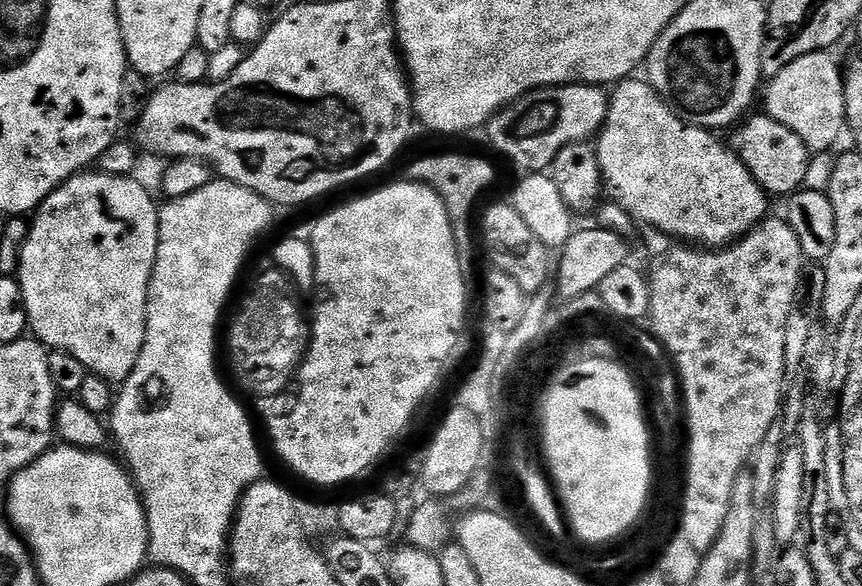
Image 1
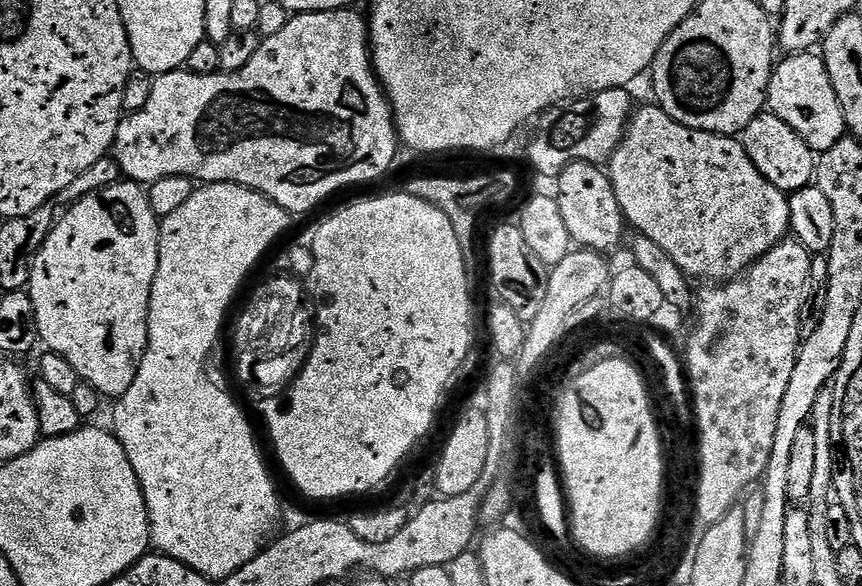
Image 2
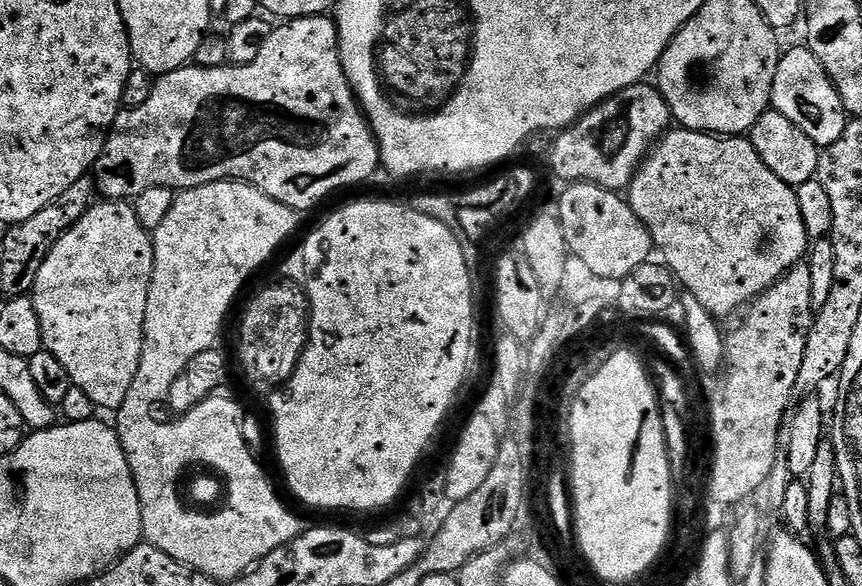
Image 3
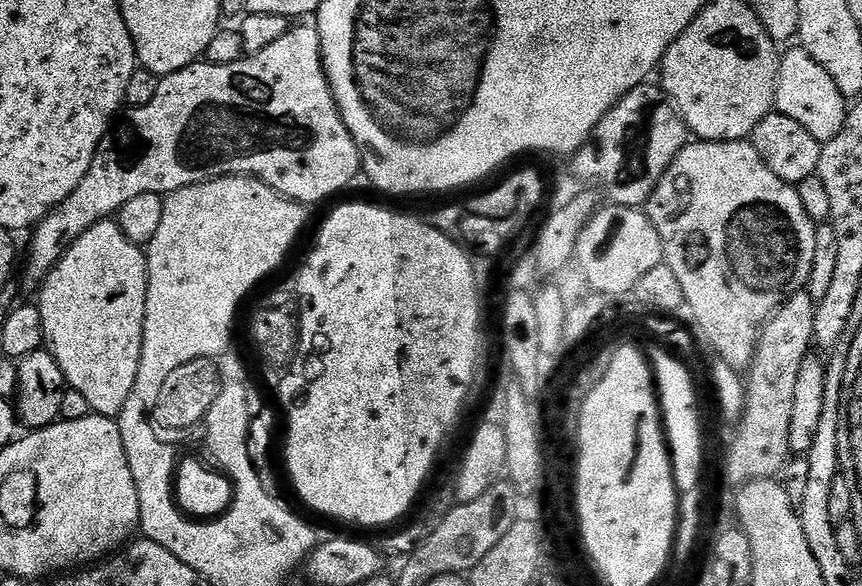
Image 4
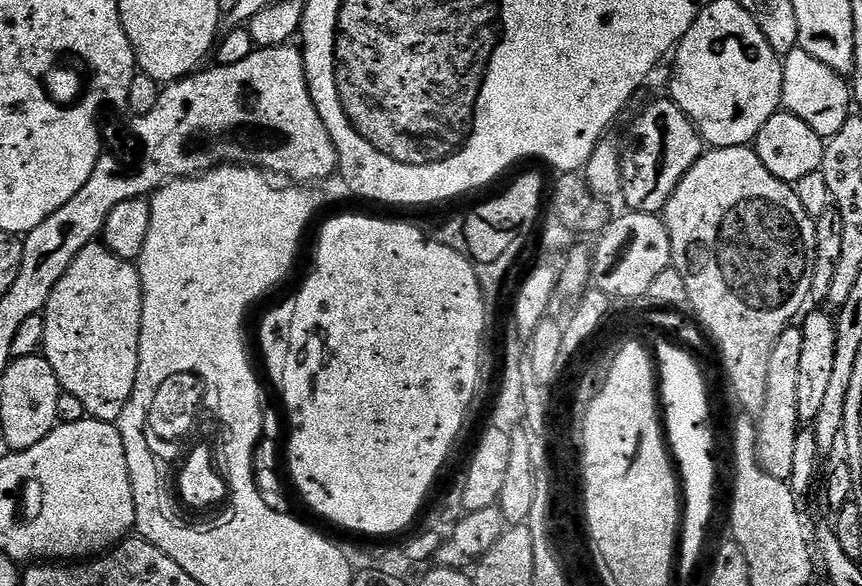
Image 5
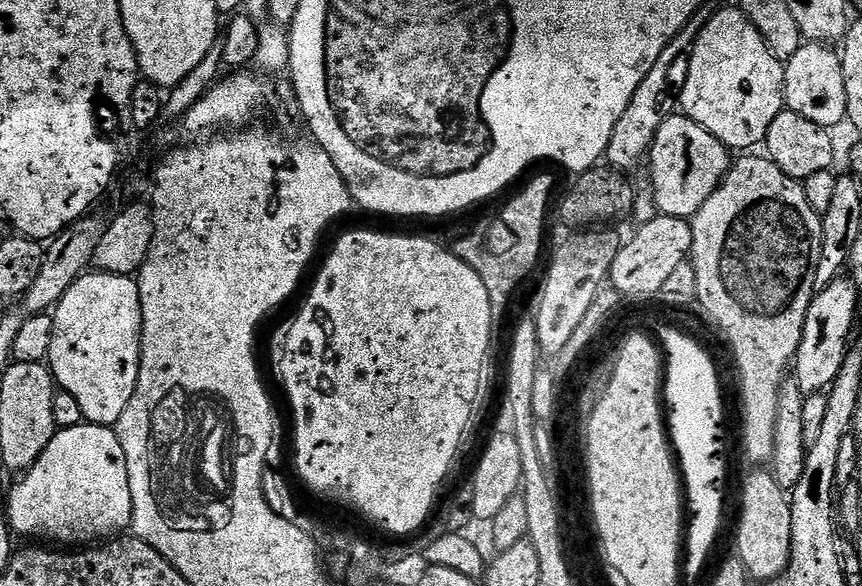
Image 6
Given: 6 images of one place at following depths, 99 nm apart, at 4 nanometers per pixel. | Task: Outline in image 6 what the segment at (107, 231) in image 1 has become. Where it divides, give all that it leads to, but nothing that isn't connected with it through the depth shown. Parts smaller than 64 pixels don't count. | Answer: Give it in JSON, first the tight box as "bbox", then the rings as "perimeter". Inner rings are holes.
{"bbox":[46,270,142,426],"perimeter":[[[88,270],[62,294],[51,313],[54,334],[50,338],[50,354],[46,361],[53,381],[78,401],[85,421],[90,424],[115,426],[122,418],[122,410],[134,398],[140,373],[140,335],[142,334],[142,306],[140,285],[132,276]]]}

